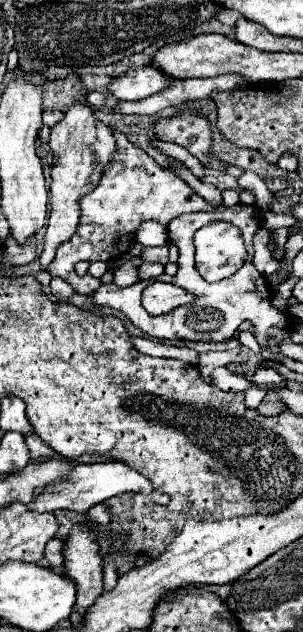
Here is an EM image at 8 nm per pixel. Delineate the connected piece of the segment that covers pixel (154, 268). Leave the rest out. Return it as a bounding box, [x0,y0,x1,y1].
[139,262,165,280]

